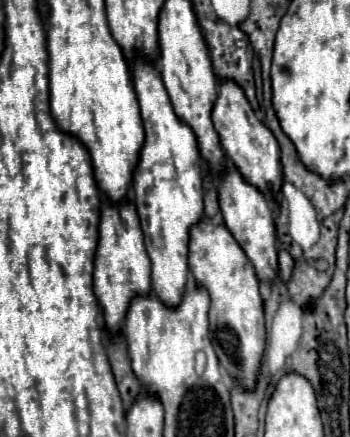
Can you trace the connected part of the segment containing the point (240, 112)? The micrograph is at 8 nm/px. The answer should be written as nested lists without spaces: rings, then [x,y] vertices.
[[[220,83],[220,93],[216,99],[216,107],[212,111],[212,119],[214,119],[214,127],[220,135],[220,143],[228,159],[244,177],[244,181],[254,185],[262,193],[272,191],[270,195],[278,197],[282,189],[282,181],[284,181],[282,163],[280,163],[280,147],[272,131],[256,119],[250,103],[244,99],[244,91],[240,91],[240,87],[232,87],[232,83]]]

